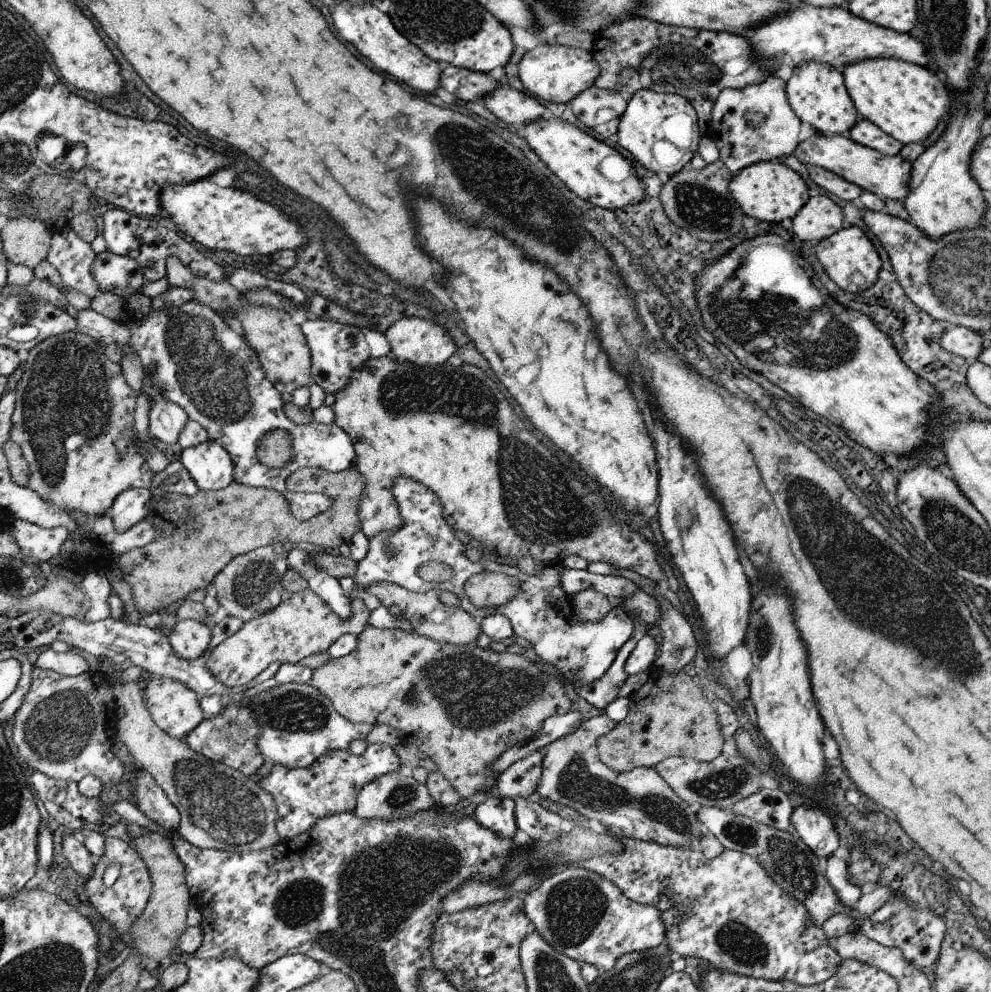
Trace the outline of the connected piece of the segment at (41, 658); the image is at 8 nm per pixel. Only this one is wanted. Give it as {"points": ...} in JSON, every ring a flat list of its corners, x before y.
{"points":[[50,647,38,656,35,666,68,677,77,677,89,671,88,662,81,656,73,652,55,652]]}

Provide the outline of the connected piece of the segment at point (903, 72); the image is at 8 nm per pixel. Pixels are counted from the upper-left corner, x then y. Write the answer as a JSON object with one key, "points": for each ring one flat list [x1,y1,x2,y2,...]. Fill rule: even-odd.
{"points":[[875,58,852,62,845,66,842,74,846,90,860,118,869,120,903,145,926,140,934,132,934,128,940,124,940,120,952,112,953,99,950,99,946,86,936,77,934,68,927,69,893,58]]}

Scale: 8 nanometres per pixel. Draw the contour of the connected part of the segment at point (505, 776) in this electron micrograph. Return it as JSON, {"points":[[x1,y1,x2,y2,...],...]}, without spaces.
{"points":[[540,751,524,756,522,760,510,764,497,778,498,794,502,798,527,798,536,791,536,786,542,776,542,754]]}

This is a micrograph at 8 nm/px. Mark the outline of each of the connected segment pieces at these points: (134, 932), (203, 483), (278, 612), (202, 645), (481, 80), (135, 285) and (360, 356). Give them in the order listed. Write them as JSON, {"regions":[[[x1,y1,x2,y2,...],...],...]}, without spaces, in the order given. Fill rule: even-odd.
{"regions":[[[151,832,133,841,136,852,142,856,144,864,150,870,152,886,155,888,153,897,149,900,144,912,132,924,131,934,126,937,134,941,130,946,136,948,144,959,147,959,150,964,156,964,166,957,178,957,178,940,188,926,186,922,188,908,193,904,185,881,184,864,174,854,170,837]],[[214,440,182,449,180,461,199,490,220,490,234,481,235,467,231,455]],[[300,590,285,597,276,609,269,609,262,616,243,623,236,634,212,650,206,666,224,686,244,686,272,662,296,664,310,654,326,652,342,634,359,636,367,628,372,611,357,597,351,599,351,609,350,618,340,618,340,614,336,614,314,590]],[[182,619,172,628,169,637,174,652,186,660,196,660,208,650,212,631,204,623]],[[443,65,440,75,440,87,464,102,481,100,498,86,502,83,487,73,472,72,454,65]],[[104,250,95,258,94,268,91,270,99,282,100,293,112,292,126,301,130,295,142,293,147,280,144,266,136,258,115,254]],[[294,311,294,313,302,317,300,326,303,326,308,346,311,346,314,382,328,394,336,394,344,390,355,377,355,370,362,369,371,358,370,347,368,347,364,332,360,327,348,323,331,320,325,322,318,317,305,317,305,313,301,315,301,311]]]}

